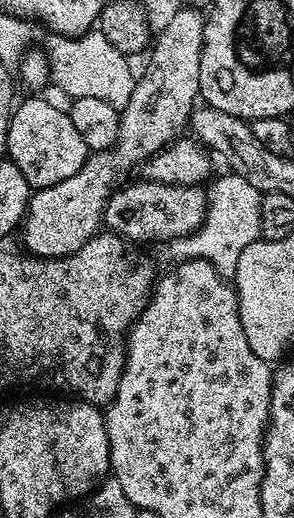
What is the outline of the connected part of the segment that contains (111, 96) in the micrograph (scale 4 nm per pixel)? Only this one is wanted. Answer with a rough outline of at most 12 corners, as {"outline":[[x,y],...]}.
{"outline":[[99,29],[48,33],[51,78],[68,99],[121,108],[137,78]]}

